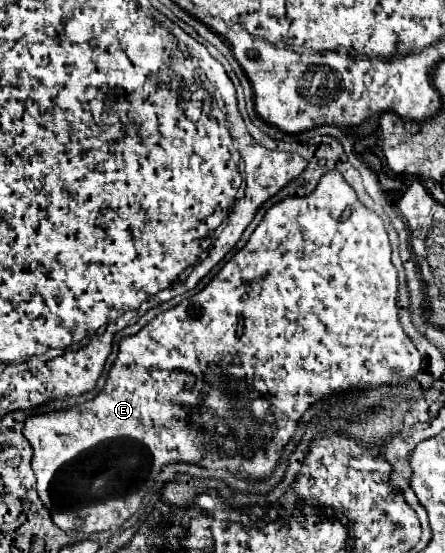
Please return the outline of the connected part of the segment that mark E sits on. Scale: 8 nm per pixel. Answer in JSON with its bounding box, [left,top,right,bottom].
[24,172,420,536]

